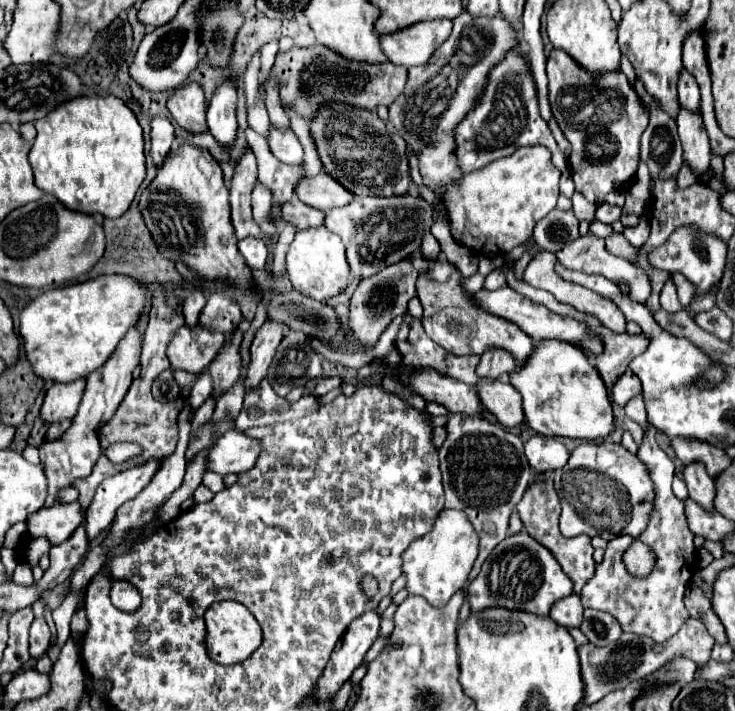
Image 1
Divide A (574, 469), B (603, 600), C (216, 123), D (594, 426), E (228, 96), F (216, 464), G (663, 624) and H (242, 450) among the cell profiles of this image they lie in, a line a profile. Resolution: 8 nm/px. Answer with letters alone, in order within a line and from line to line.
A
B G
C E
D
F H

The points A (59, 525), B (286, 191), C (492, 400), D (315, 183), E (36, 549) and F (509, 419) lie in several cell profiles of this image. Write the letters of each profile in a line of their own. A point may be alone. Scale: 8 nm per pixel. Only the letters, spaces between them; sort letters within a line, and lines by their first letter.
A
B
C F
D
E

